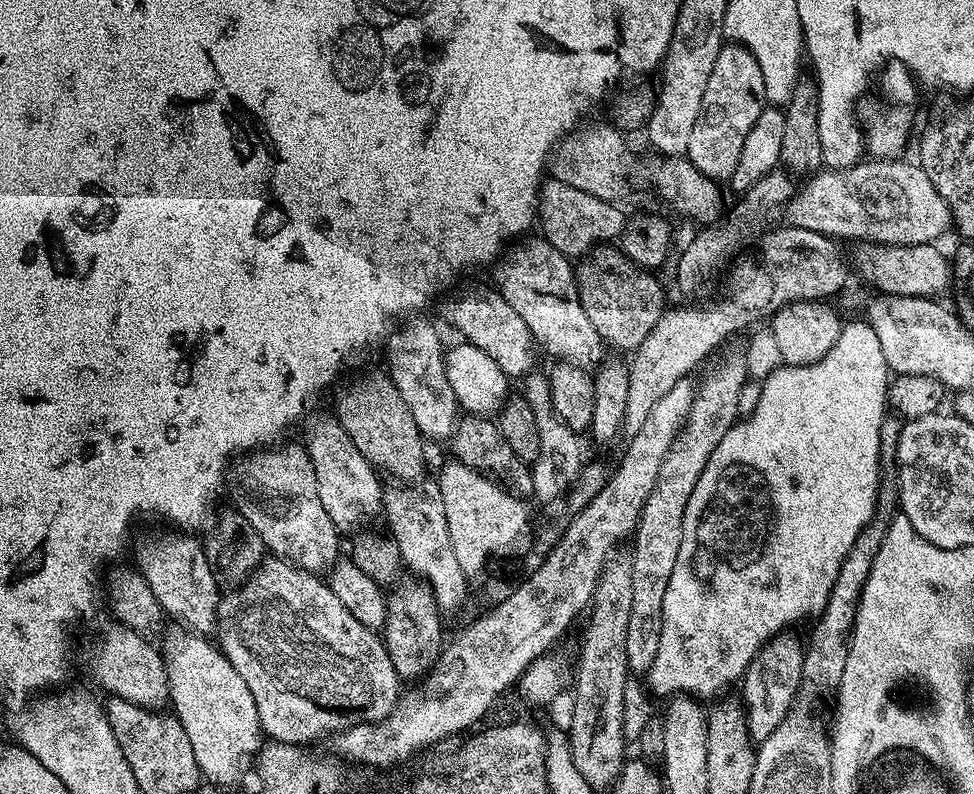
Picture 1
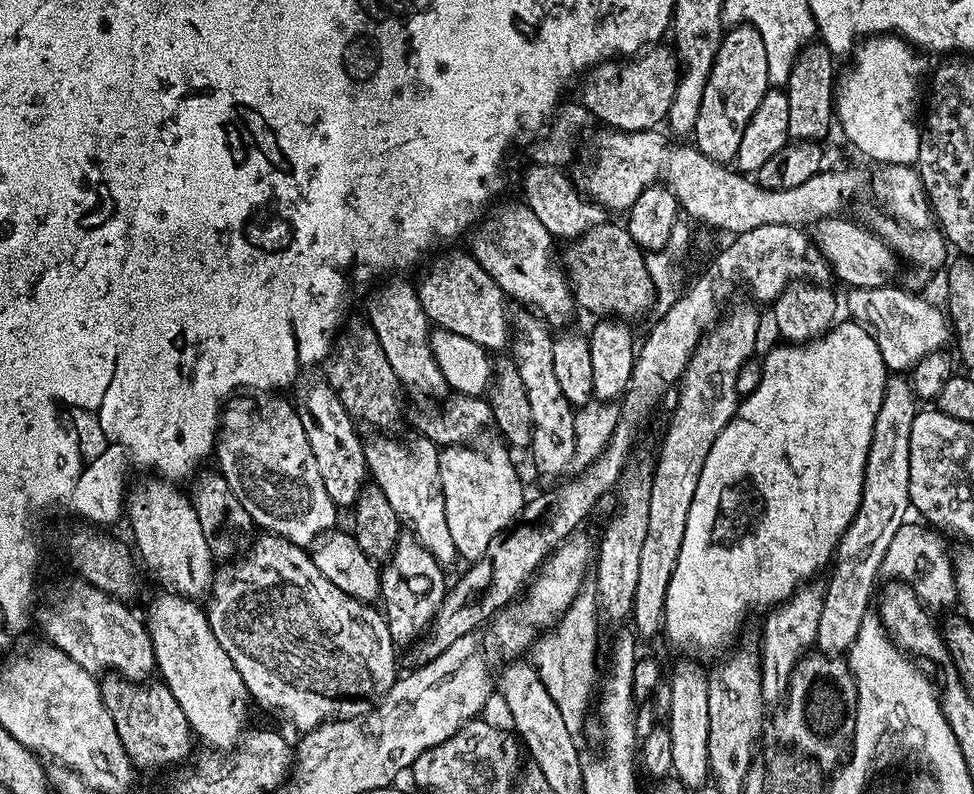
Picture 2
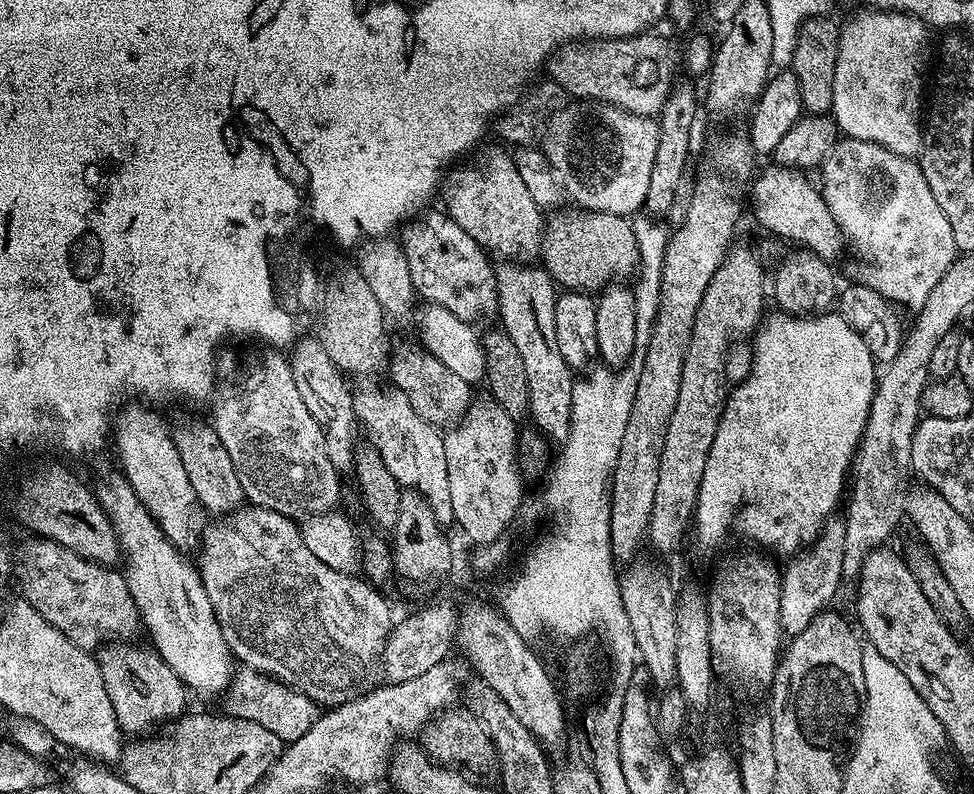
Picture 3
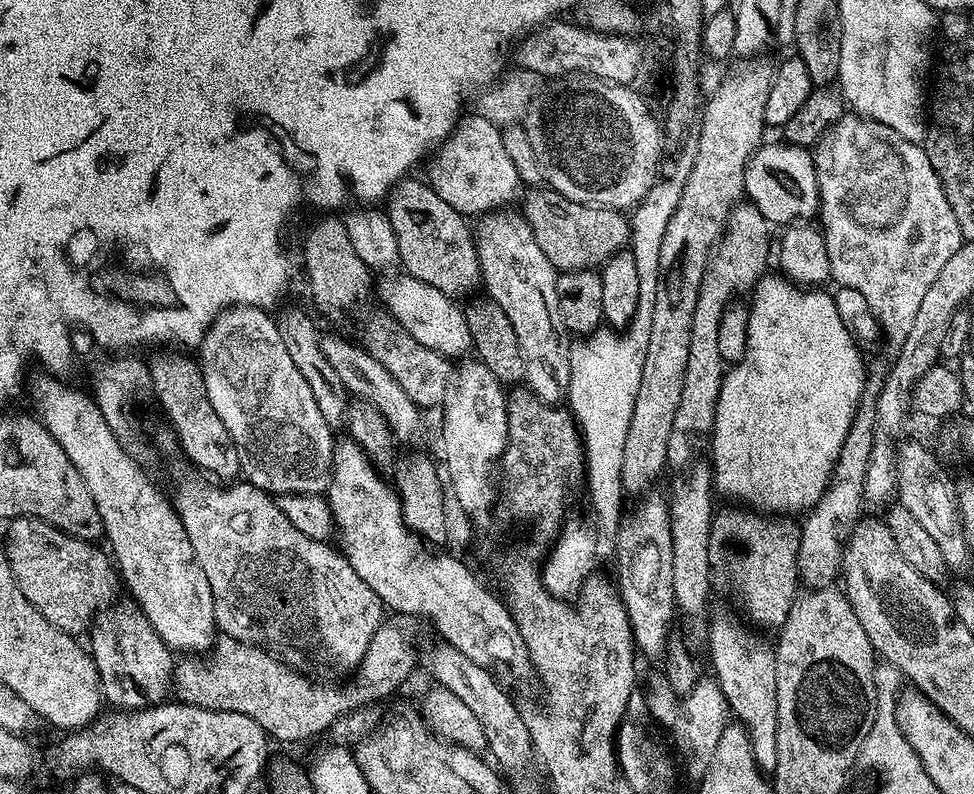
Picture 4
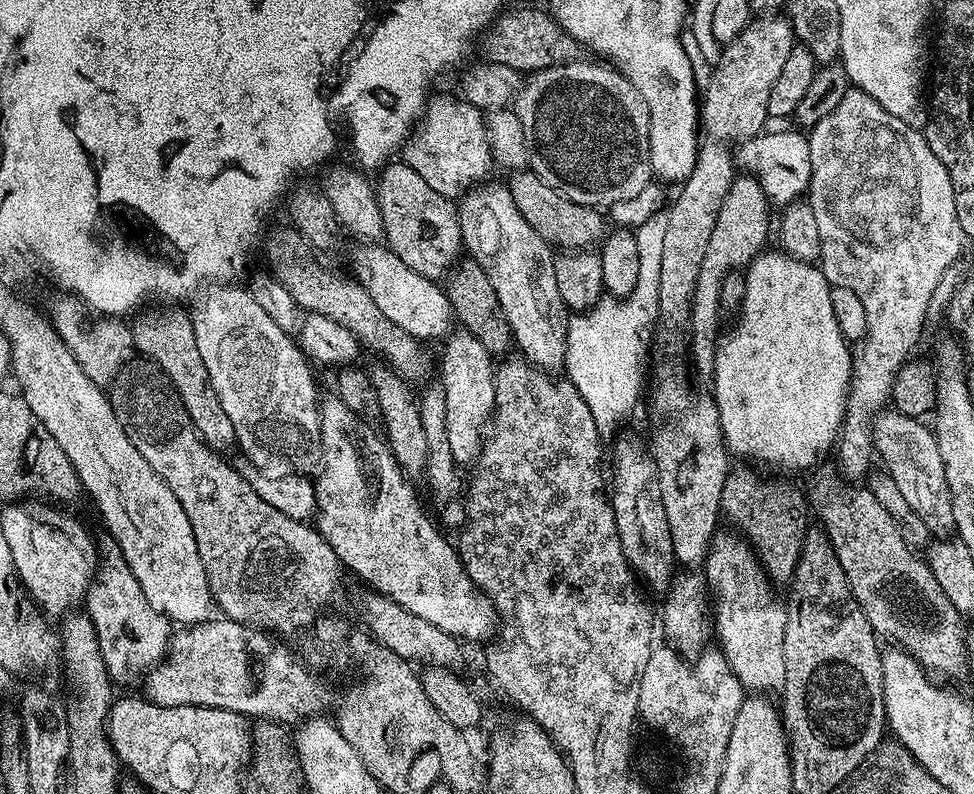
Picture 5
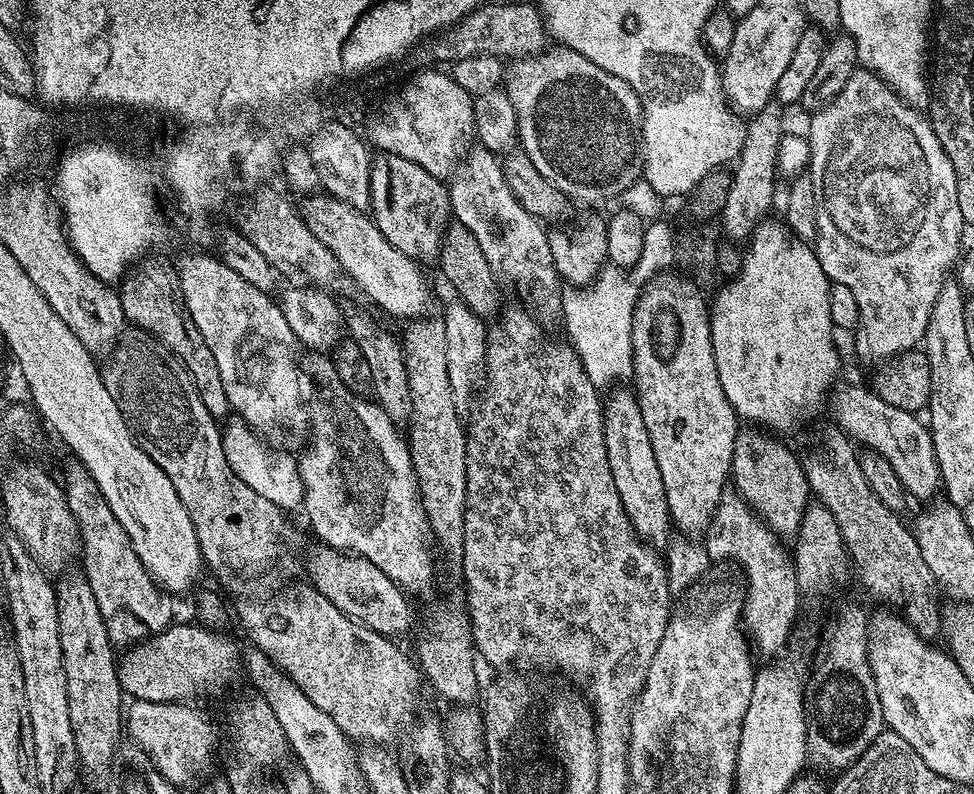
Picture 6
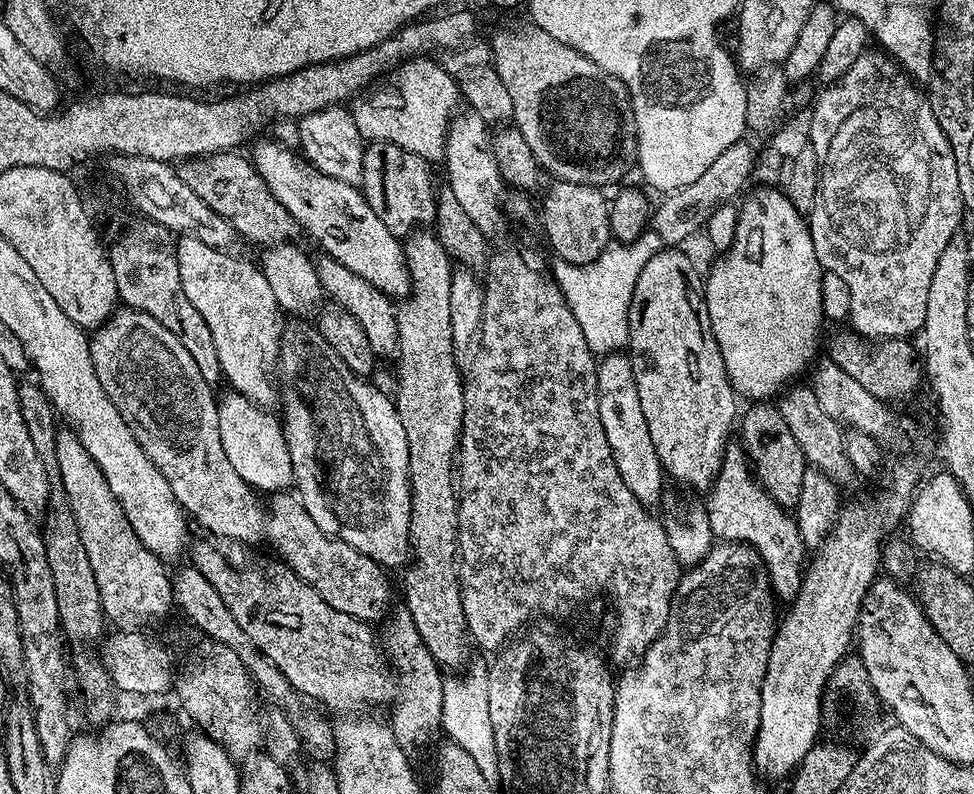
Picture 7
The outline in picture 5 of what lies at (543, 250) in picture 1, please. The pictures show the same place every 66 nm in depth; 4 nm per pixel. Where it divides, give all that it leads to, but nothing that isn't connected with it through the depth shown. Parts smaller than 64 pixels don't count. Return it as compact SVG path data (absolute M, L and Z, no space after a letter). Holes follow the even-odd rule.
M433 95L411 136L404 141L402 160L418 170L418 175L447 200L463 197L465 192L483 185L494 169L485 113L459 95Z

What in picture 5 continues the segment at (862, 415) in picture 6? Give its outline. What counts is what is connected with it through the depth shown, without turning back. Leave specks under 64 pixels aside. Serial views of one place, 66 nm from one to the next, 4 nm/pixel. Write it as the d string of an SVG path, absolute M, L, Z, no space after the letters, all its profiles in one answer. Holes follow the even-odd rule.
M890 408L877 416L872 431L873 449L877 457L885 463L884 470L897 483L918 518L926 523L931 535L944 538L954 530L953 502L950 501L949 483L946 482L944 462L940 455L935 433L929 425L917 417L904 415Z

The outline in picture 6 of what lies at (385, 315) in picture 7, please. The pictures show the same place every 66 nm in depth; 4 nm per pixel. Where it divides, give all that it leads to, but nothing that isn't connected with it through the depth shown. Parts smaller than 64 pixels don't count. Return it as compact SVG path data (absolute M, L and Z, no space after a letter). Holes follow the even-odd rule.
M364 308L347 309L344 312L347 335L362 350L367 365L371 369L373 388L371 395L377 404L386 410L397 426L404 426L412 419L412 399L410 398L410 378L406 374L404 349L401 341L396 340Z

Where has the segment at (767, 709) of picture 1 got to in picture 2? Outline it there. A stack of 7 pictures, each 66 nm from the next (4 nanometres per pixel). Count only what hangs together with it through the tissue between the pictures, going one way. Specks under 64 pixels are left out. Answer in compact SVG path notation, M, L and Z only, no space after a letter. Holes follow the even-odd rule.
M808 582L797 587L789 600L776 605L764 620L764 641L758 644L760 658L760 697L765 705L779 705L788 690L790 674L800 657L815 645L818 618L822 616L824 588L816 582Z

